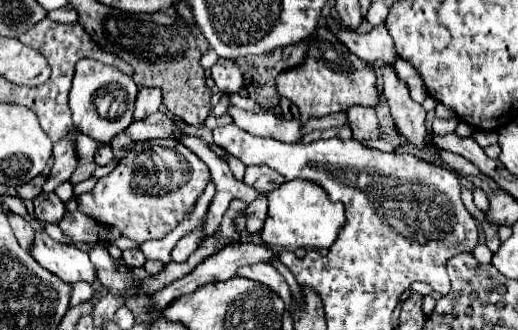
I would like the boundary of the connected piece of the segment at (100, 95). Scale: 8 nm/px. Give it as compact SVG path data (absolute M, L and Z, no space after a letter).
M81 59L75 67L73 87L69 93L69 107L73 113L73 123L77 125L81 133L93 137L95 141L109 143L113 135L125 131L131 125L137 91L139 87L133 81L133 77L101 61Z

